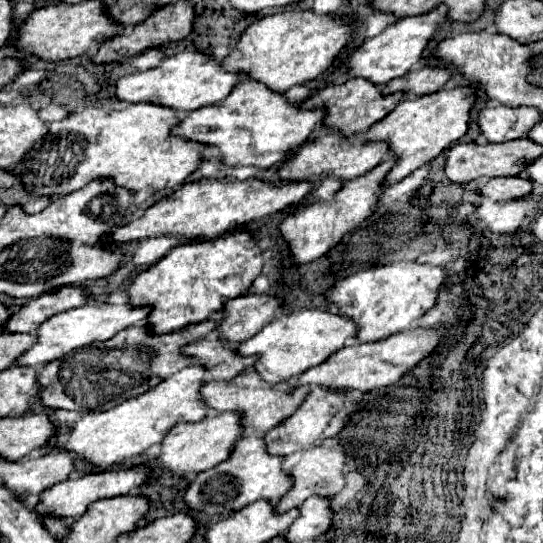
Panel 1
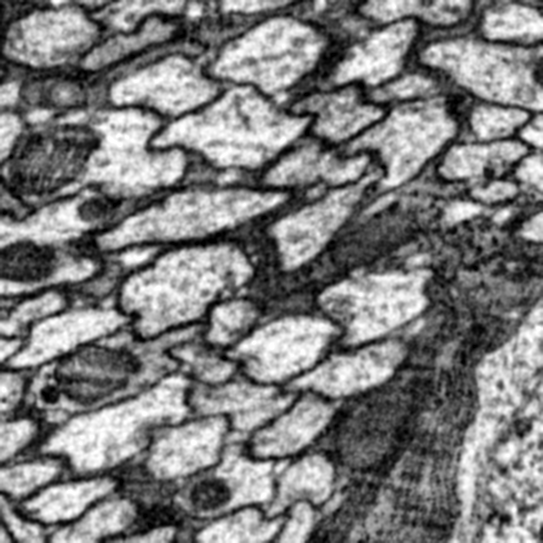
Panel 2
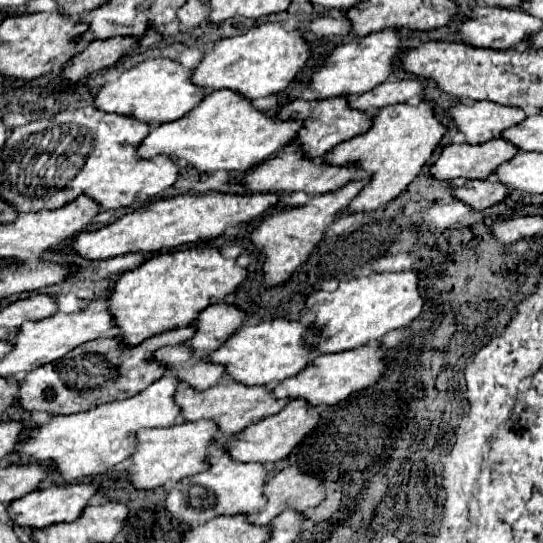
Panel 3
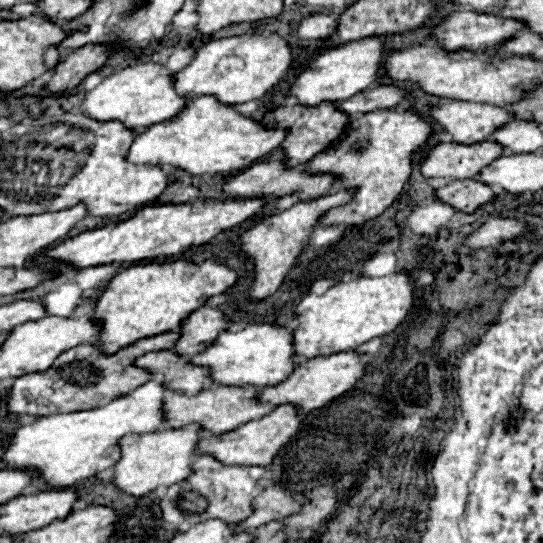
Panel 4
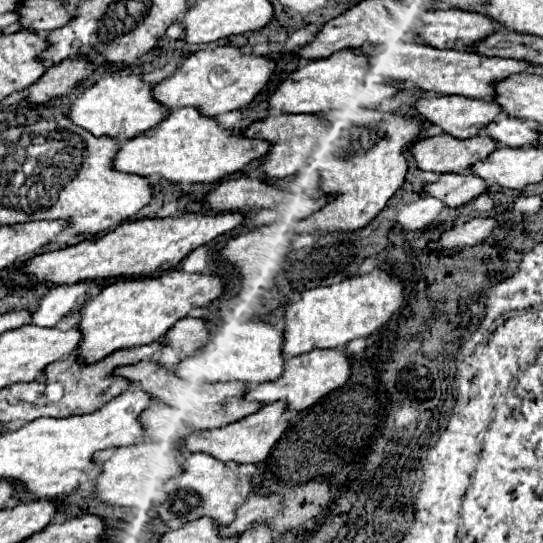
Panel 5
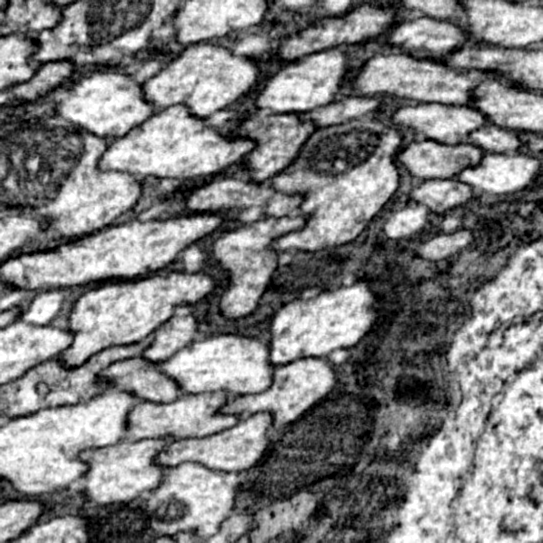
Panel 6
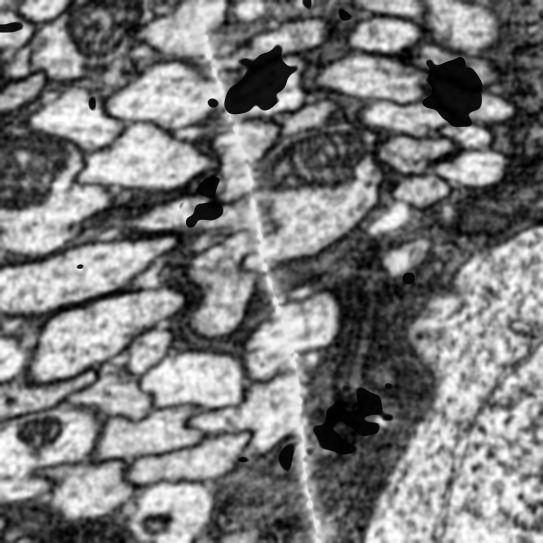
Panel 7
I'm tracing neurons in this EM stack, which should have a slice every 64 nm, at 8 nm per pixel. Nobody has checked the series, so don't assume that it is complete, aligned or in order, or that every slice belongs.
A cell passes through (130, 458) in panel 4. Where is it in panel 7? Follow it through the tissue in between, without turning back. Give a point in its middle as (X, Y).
(87, 491)

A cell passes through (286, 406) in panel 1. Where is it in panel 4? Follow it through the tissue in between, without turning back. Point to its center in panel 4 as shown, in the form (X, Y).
(220, 409)

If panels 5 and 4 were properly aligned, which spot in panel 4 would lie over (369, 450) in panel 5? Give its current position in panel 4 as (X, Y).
(366, 456)

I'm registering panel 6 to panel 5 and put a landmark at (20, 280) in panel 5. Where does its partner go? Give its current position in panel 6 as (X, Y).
(23, 274)

